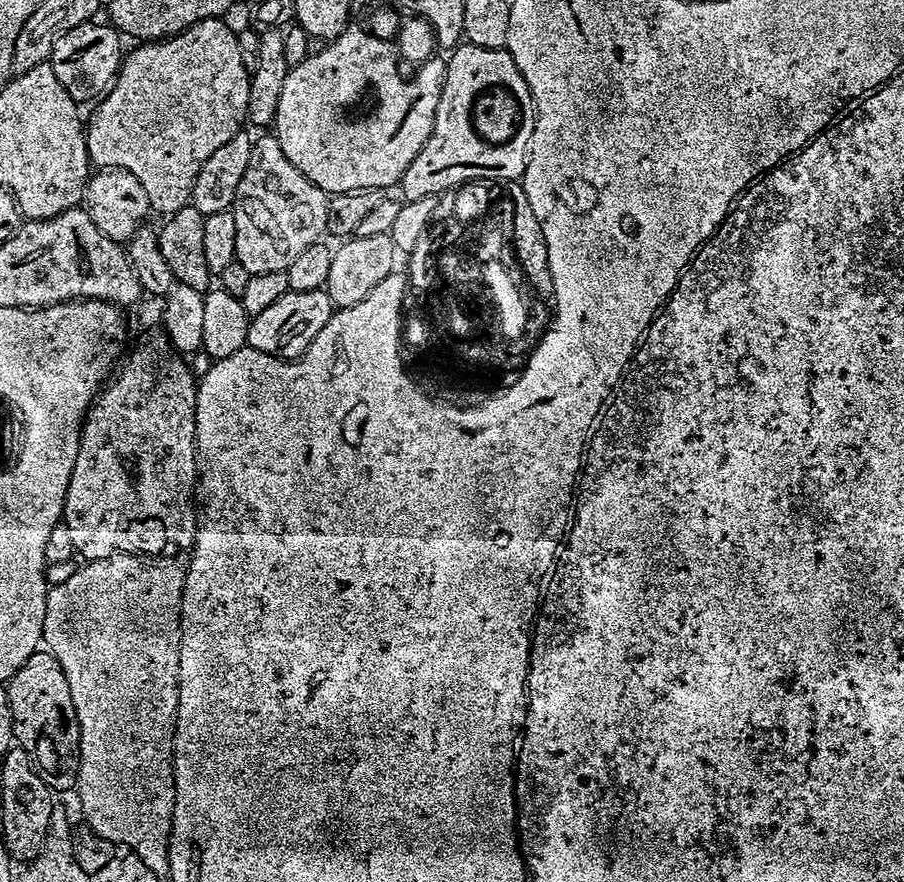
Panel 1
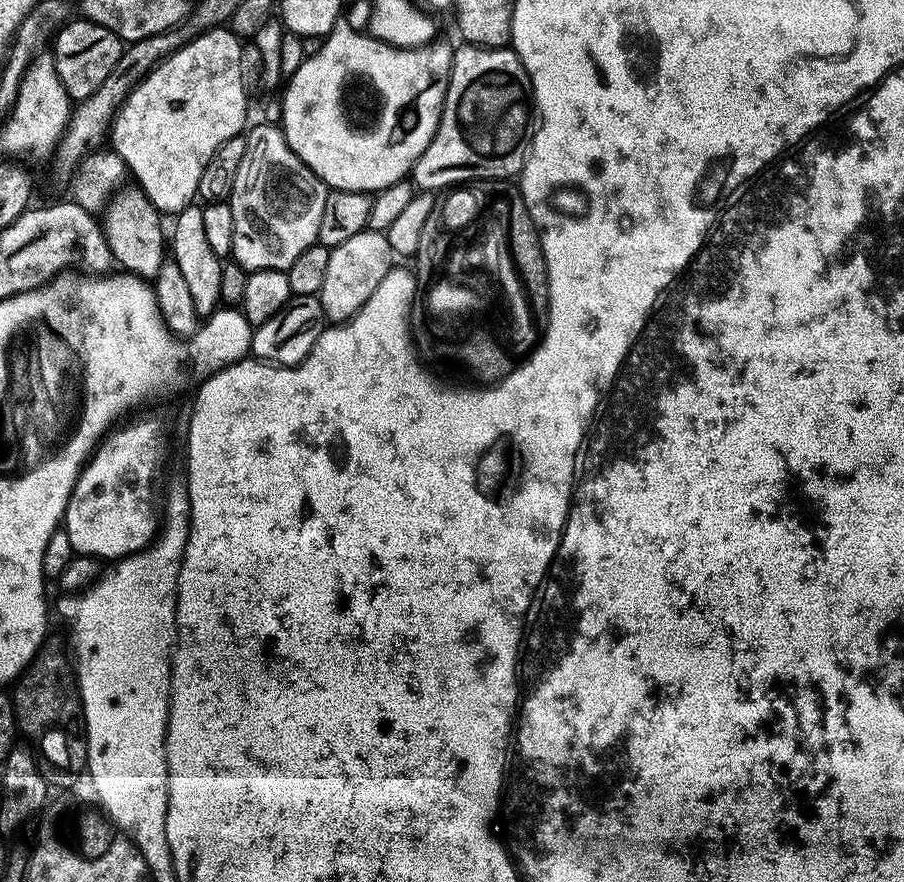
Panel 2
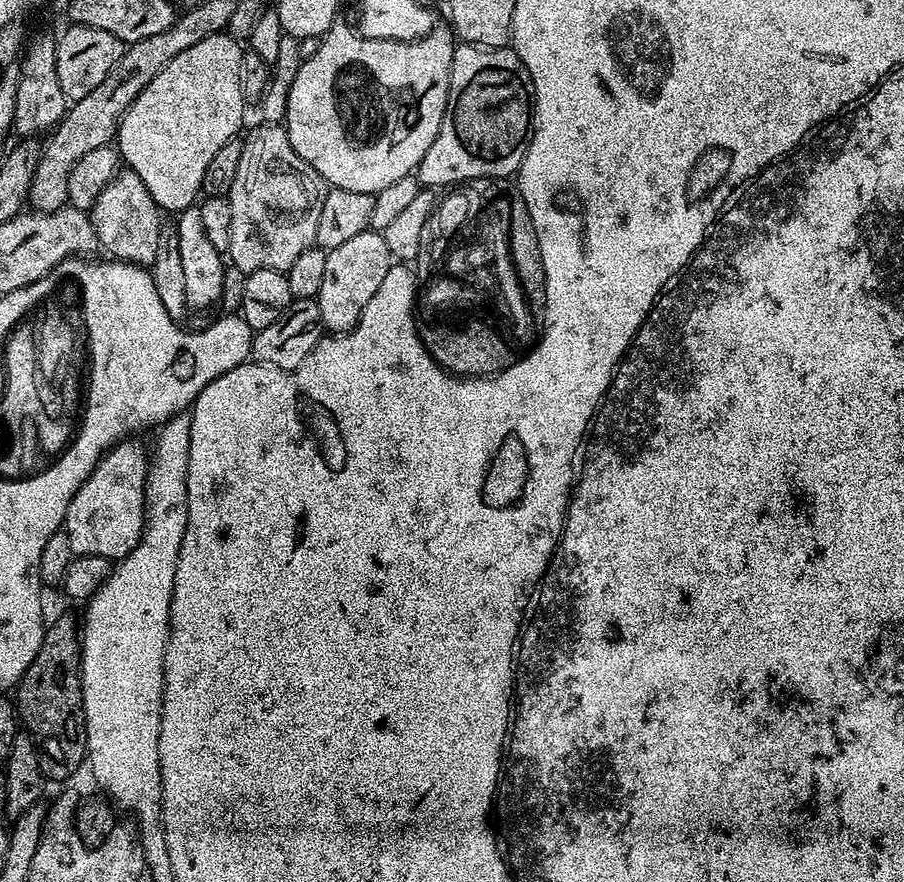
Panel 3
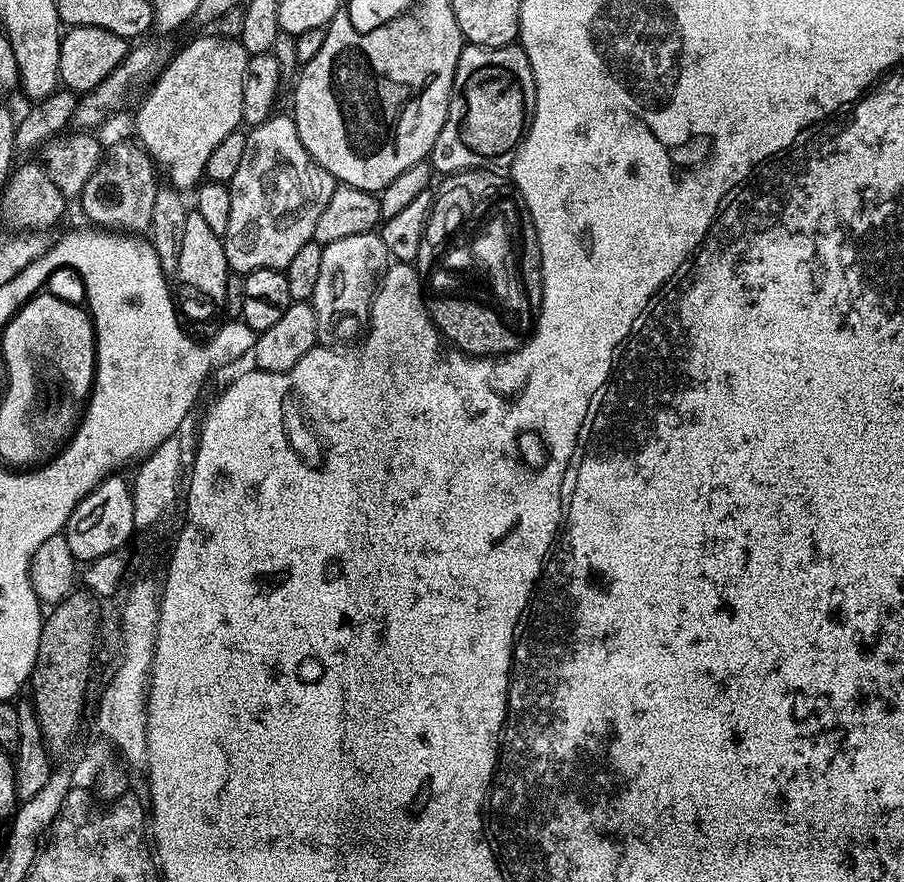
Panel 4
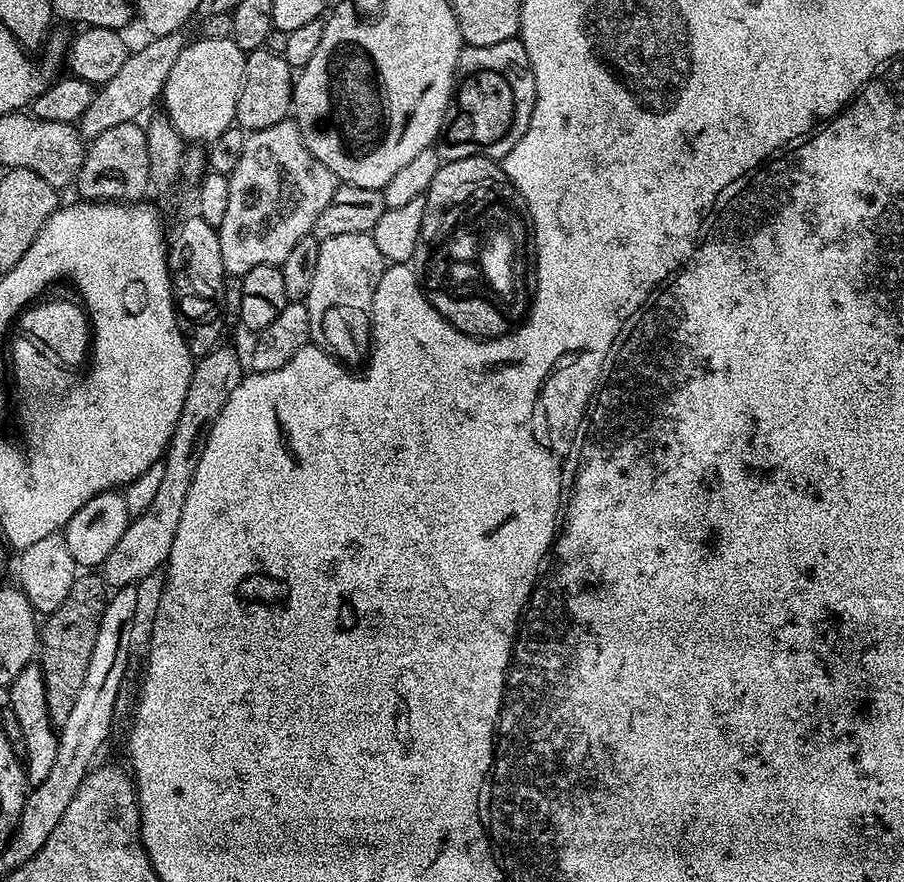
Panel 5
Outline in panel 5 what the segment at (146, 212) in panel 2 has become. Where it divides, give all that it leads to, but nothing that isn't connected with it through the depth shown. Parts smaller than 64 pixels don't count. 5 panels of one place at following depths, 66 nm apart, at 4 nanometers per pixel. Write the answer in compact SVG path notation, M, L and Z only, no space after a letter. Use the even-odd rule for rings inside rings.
M123 122L94 137L87 145L84 165L76 175L74 188L80 191L80 200L93 202L140 202L149 191L150 159L147 134L136 122Z

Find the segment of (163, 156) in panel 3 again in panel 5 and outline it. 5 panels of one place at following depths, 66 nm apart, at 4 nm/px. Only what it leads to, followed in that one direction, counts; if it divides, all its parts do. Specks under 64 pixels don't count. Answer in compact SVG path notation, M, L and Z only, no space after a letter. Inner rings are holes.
M196 38L178 54L174 70L166 78L162 105L167 120L185 142L197 140L208 146L228 127L236 124L235 107L244 81L244 51L233 40Z

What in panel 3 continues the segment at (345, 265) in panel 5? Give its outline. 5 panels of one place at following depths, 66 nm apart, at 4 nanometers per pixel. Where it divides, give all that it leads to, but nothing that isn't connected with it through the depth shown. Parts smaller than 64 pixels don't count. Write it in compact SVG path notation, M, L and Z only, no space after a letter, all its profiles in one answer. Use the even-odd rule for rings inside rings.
M371 230L348 239L343 246L327 249L327 253L322 290L316 296L322 325L332 334L349 332L360 320L366 302L378 294L378 286L382 286L394 258L390 254L390 246L386 246L384 235Z

